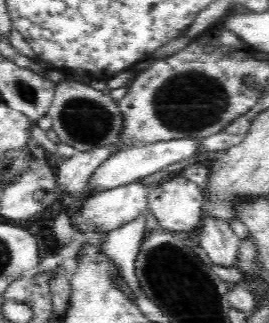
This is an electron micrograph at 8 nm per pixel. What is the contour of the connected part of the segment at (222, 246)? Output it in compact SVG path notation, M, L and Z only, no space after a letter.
M205 217L202 220L199 246L205 250L213 264L225 268L236 265L239 245L240 239L227 221L215 217Z

